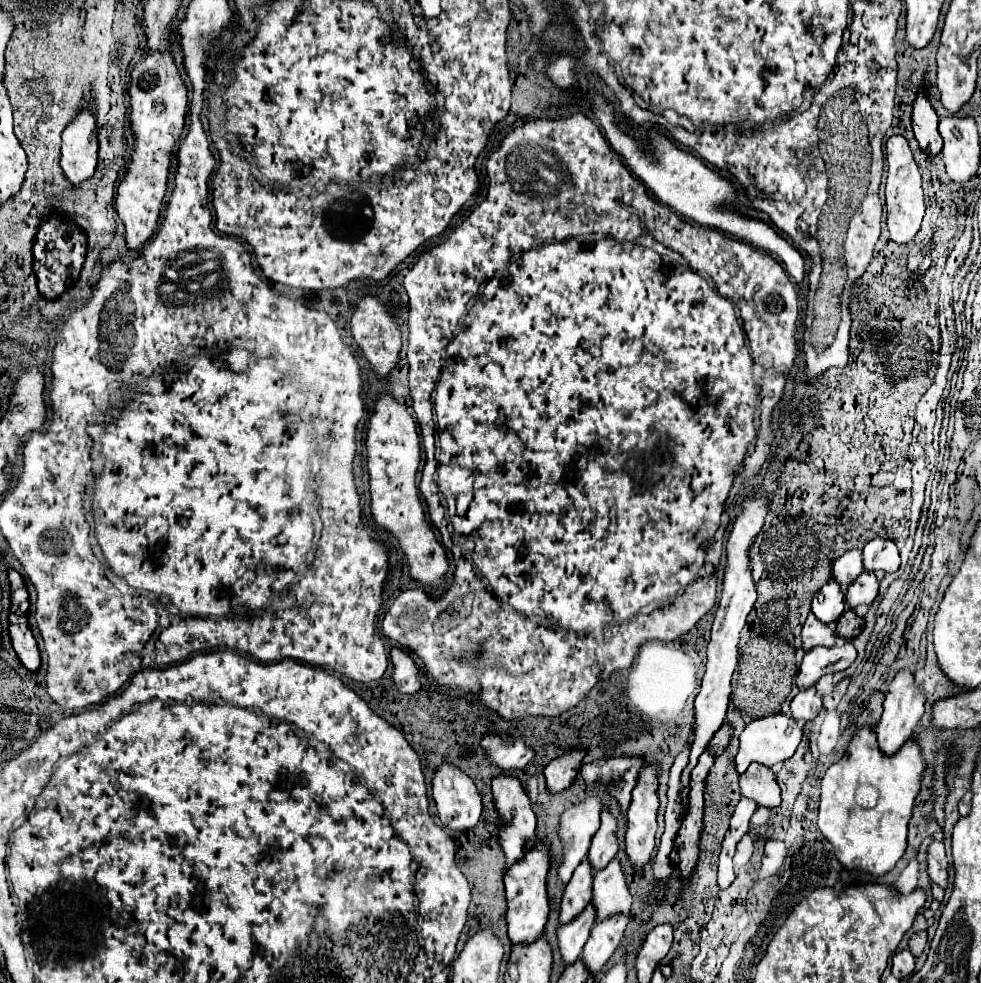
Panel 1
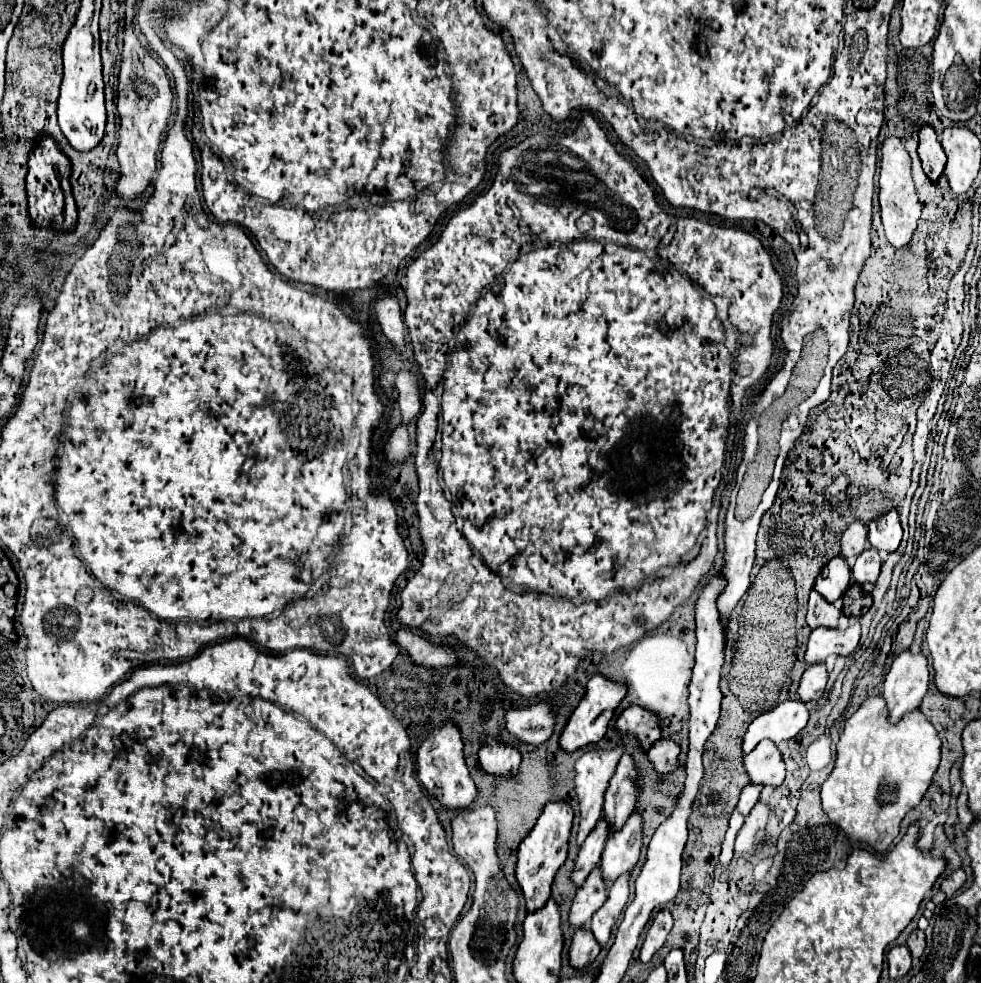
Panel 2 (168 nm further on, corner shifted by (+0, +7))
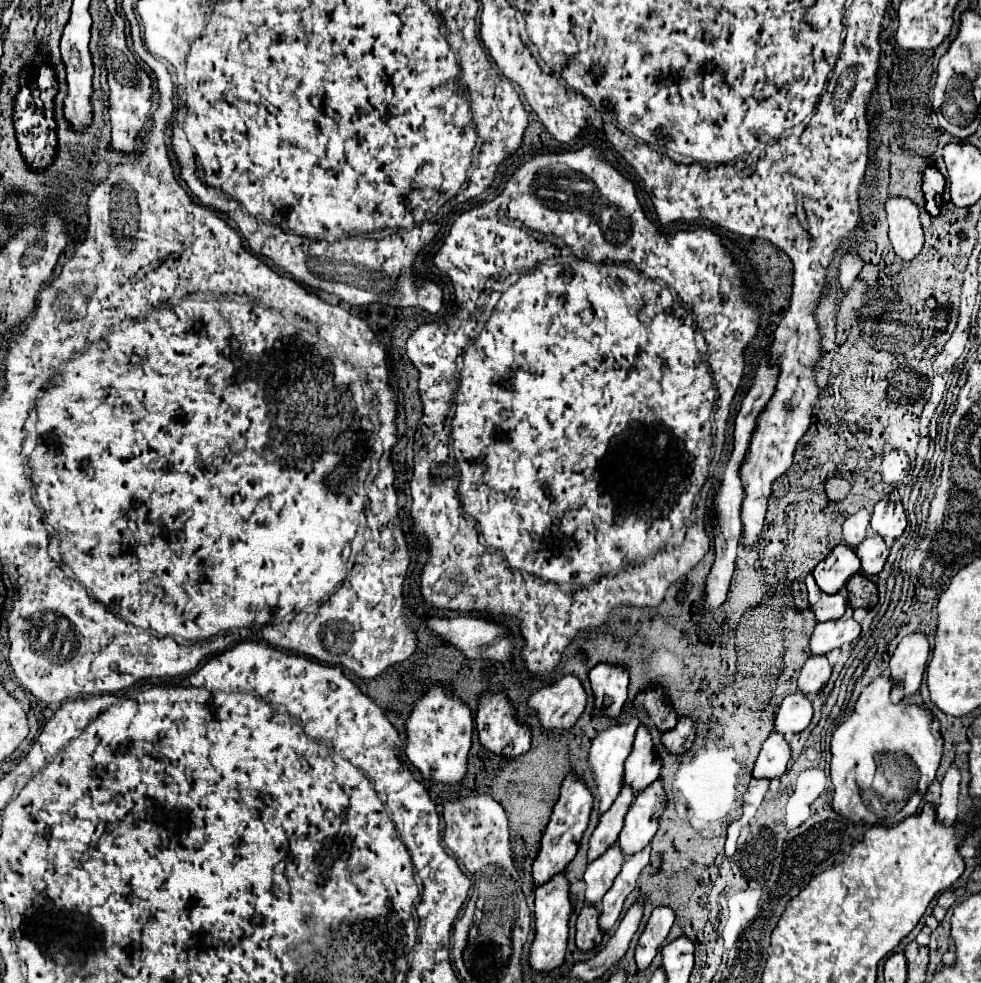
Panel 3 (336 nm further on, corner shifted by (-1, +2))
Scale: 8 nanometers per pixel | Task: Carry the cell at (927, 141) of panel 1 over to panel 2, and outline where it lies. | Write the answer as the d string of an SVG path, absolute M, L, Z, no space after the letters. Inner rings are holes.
M923 126L919 130L919 150L917 150L919 158L921 158L921 166L923 172L927 174L927 178L931 182L937 182L937 178L941 176L943 168L945 168L945 152L937 140L937 134L933 132L931 126Z

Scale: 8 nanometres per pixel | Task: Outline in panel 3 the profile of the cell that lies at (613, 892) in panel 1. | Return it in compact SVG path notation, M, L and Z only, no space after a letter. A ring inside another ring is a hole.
M660 779L654 781L648 789L644 789L634 799L634 803L626 813L620 837L616 841L624 857L630 857L632 853L638 853L638 849L644 849L650 843L650 839L656 835L658 831L656 819L664 809L664 801L666 795Z

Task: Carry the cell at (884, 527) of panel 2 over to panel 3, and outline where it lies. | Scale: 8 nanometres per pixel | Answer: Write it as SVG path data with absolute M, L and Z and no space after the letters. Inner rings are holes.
M892 491L882 499L872 513L872 529L884 539L884 541L896 541L900 539L902 531L906 527L906 515L902 509L902 501L898 491Z

